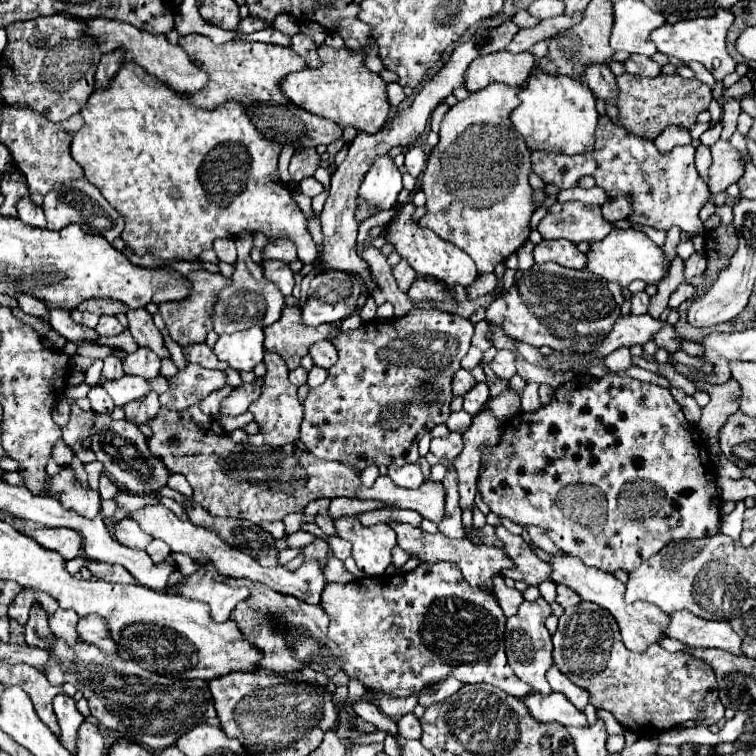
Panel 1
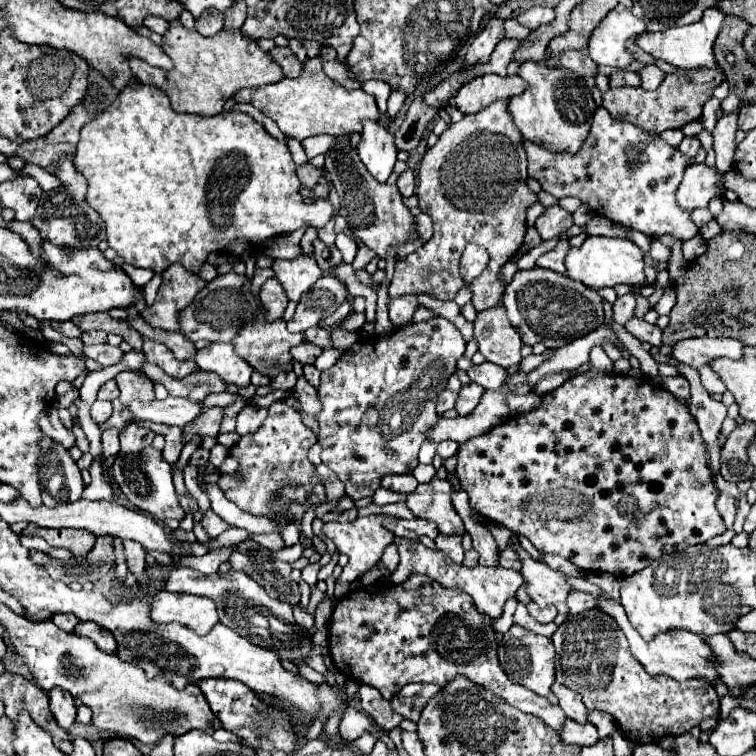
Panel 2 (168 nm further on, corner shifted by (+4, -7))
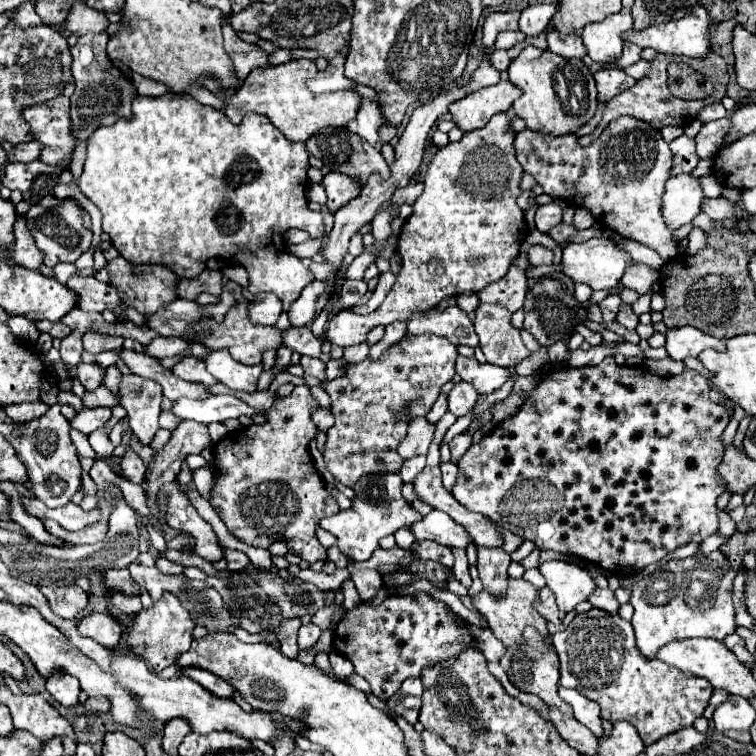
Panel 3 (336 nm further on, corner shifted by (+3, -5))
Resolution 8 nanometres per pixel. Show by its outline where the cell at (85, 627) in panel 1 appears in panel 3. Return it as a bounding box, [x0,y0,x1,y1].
[78,613,122,649]

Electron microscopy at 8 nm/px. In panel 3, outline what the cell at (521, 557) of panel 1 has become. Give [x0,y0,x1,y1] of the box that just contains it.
[538,561,596,611]

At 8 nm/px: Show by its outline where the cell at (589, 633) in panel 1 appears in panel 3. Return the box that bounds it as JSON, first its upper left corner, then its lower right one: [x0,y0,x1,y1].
[552,607,714,745]

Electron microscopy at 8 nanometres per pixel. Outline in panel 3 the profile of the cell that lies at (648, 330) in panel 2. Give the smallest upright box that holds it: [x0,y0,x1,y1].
[616,305,638,329]

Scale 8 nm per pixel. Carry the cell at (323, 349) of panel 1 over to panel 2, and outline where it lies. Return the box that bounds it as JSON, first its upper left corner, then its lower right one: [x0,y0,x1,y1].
[291,341,321,365]

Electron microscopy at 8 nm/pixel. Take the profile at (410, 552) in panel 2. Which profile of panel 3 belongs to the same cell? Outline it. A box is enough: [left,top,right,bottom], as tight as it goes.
[472,577,548,645]

